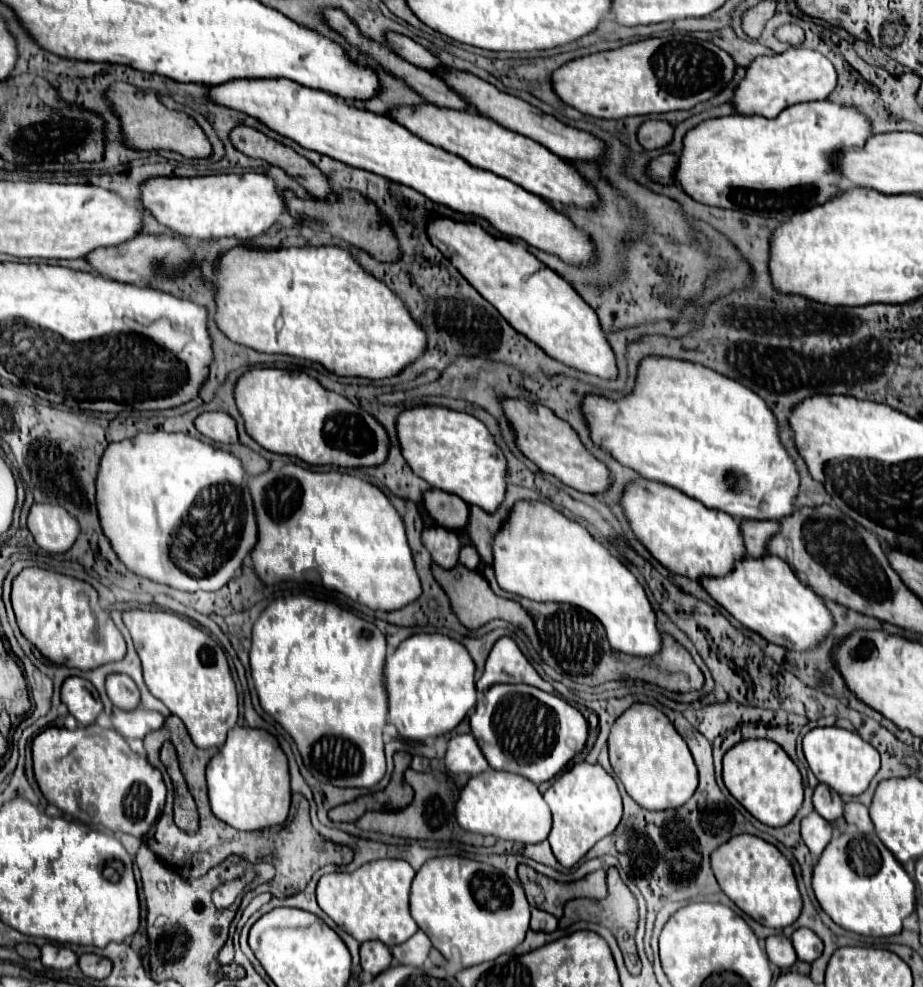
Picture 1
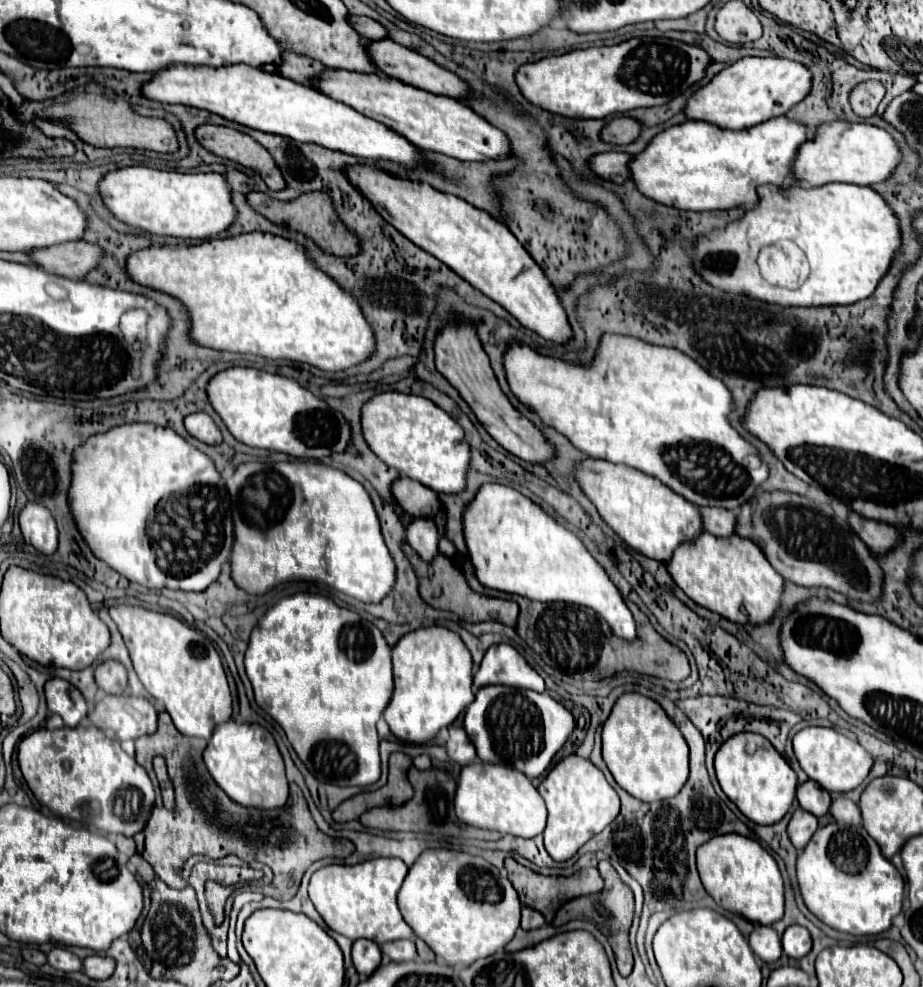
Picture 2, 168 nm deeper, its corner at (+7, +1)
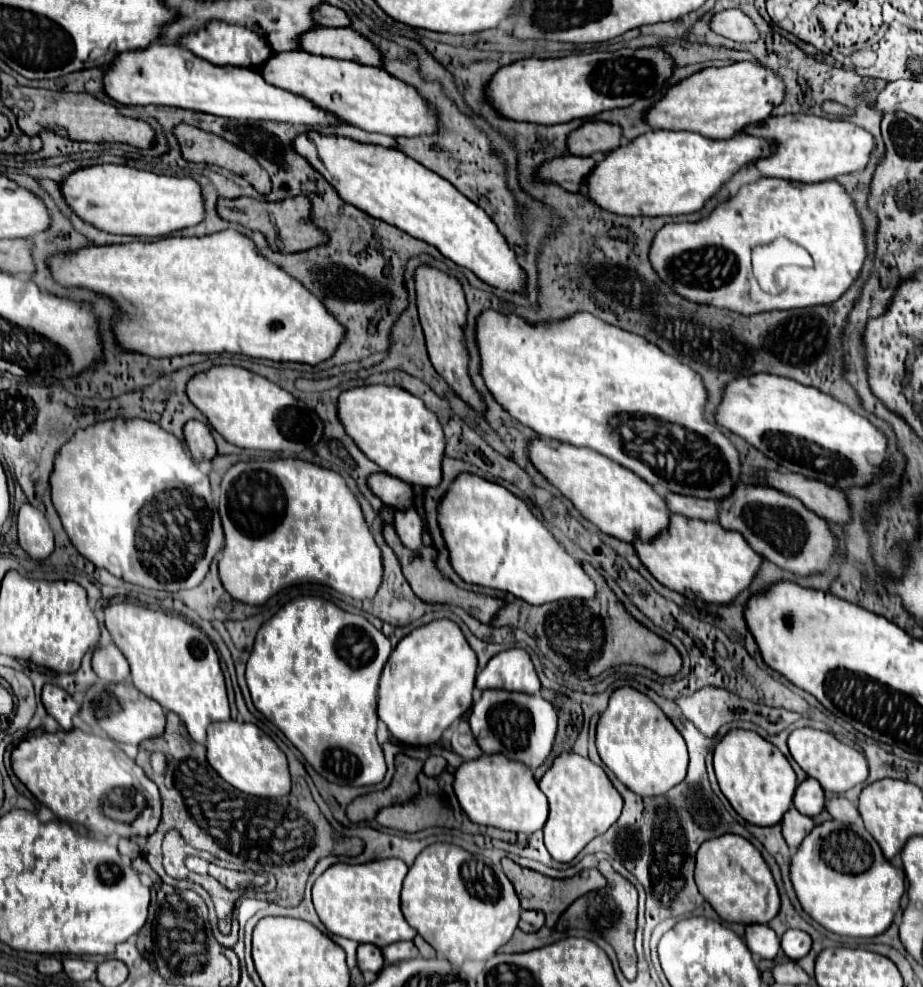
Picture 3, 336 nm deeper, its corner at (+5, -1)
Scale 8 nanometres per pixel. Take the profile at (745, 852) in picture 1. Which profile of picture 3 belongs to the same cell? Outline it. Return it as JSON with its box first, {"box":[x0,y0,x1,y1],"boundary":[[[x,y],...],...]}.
{"box":[696,834,780,924],"boundary":[[[724,834],[700,846],[696,854],[696,884],[700,894],[726,922],[768,924],[780,912],[780,894],[766,860],[760,850],[738,834]]]}

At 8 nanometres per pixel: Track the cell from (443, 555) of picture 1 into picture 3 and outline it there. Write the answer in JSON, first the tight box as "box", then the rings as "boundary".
{"box":[394,508,424,550],"boundary":[[[416,508],[398,510],[396,518],[394,518],[394,526],[396,526],[396,532],[406,548],[410,548],[410,550],[422,548],[424,524],[422,524],[422,516],[416,512]]]}

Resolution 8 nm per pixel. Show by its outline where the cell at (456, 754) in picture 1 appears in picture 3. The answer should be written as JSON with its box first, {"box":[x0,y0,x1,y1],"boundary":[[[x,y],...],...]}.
{"box":[452,720,482,760],"boundary":[[[460,720],[454,728],[452,728],[452,750],[456,754],[460,754],[464,760],[474,760],[474,758],[480,758],[482,752],[468,728],[468,722],[466,720]]]}

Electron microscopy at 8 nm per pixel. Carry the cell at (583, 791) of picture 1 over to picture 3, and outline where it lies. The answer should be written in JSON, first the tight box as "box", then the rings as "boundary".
{"box":[538,752,622,862],"boundary":[[[562,752],[554,764],[550,766],[550,770],[546,770],[546,774],[542,776],[542,780],[538,782],[540,790],[544,792],[544,796],[548,798],[550,804],[550,816],[544,824],[544,844],[550,852],[550,856],[556,862],[570,862],[578,856],[578,852],[596,836],[604,834],[618,818],[622,812],[622,796],[618,794],[618,790],[612,786],[610,778],[606,776],[606,772],[596,766],[590,758],[582,758],[576,752]]]}

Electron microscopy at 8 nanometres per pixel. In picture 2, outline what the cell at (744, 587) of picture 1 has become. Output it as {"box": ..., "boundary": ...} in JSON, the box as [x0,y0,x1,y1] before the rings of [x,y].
{"box":[664,532,784,624],"boundary":[[[702,532],[694,542],[682,542],[670,562],[664,564],[672,580],[690,600],[732,622],[760,624],[770,620],[782,596],[784,578],[770,566],[754,542],[738,534],[734,538],[714,538],[714,534]]]}

